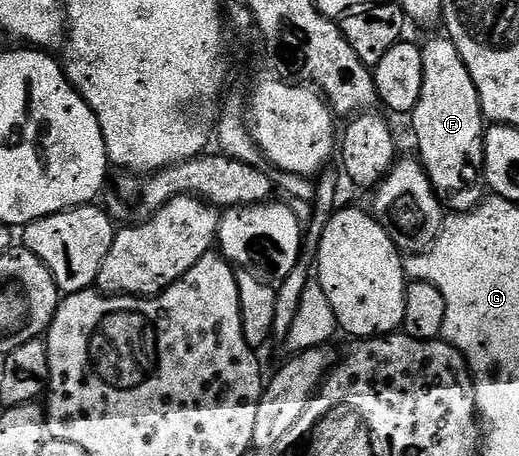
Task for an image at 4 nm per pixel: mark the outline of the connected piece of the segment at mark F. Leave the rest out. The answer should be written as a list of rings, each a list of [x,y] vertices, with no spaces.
[[[446,36],[422,43],[421,99],[412,110],[413,132],[421,155],[419,161],[430,178],[440,203],[452,213],[474,209],[486,192],[483,174],[484,139],[487,129],[469,70],[461,60],[461,52]]]

